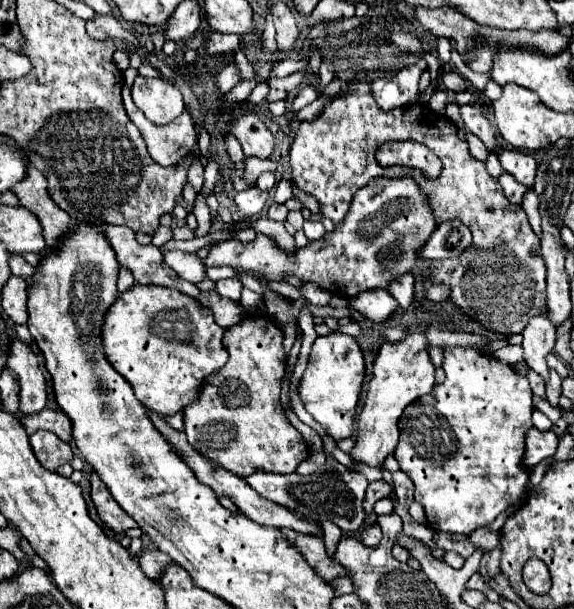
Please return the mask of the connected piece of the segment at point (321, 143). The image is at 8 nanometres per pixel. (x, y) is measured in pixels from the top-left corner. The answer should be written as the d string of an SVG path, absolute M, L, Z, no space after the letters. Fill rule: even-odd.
M352 81L346 95L330 101L316 119L304 121L300 125L296 139L290 147L292 179L296 181L296 185L302 191L316 197L316 201L322 207L322 215L332 219L334 225L338 225L344 221L354 193L360 187L368 185L372 179L376 179L376 177L408 177L408 175L414 177L414 181L418 181L418 187L422 189L422 195L426 195L426 199L430 203L436 225L450 221L450 219L458 219L472 231L472 245L462 255L458 255L454 259L432 261L432 265L430 265L432 283L434 285L450 283L450 289L452 289L450 301L454 303L454 307L458 307L472 321L478 321L484 329L504 335L504 337L512 337L516 333L522 333L532 317L542 315L546 311L546 267L544 267L544 259L540 255L540 239L532 231L522 207L512 205L504 197L500 183L494 181L486 173L482 163L474 161L468 155L468 145L466 145L466 141L458 139L456 131L458 131L456 125L446 115L434 113L428 105L424 105L420 101L408 103L394 111L382 111L372 97L370 81ZM390 139L410 139L410 141L424 143L428 149L434 151L434 155L440 157L442 175L438 179L430 181L420 171L410 169L410 167L398 167L398 165L386 167L386 169L380 167L374 153L382 141L390 141Z

